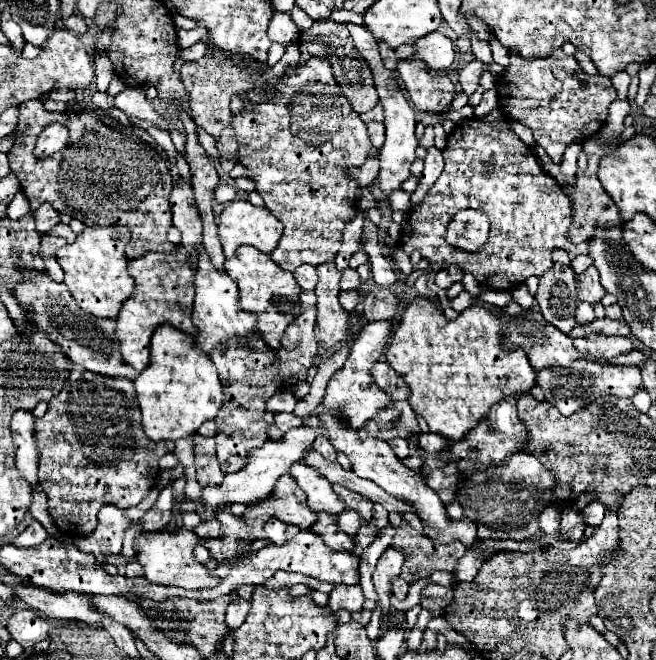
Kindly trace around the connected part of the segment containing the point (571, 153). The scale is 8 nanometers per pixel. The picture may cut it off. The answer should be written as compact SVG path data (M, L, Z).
M571 143L571 147L567 147L567 151L563 153L563 159L559 164L553 163L541 146L535 145L531 149L539 157L543 173L553 177L559 185L565 185L565 187L573 187L575 185L577 171L579 171L577 169L577 155L583 151L581 143Z

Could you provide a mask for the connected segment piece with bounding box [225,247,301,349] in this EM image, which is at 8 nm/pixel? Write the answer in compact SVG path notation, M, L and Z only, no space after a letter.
M239 247L237 253L225 261L225 271L239 285L239 305L243 311L263 315L263 313L273 311L275 307L275 327L257 327L257 329L273 349L279 347L283 331L289 327L291 319L295 319L295 315L299 313L301 291L293 279L293 273L279 269L279 265L275 265L267 253L261 253L255 247Z

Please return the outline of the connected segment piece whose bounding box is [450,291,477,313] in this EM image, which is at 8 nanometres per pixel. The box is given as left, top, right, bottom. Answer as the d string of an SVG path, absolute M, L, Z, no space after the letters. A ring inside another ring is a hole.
M462 291L457 297L451 300L450 306L458 313L461 313L463 310L470 307L476 300L477 299L473 299L466 291Z

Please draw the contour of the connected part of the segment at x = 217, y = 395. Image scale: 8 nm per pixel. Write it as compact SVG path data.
M159 325L151 337L151 361L135 379L143 431L151 441L177 441L197 433L201 423L215 419L223 403L221 381L209 355L195 347L195 339L171 325Z

